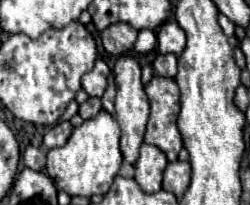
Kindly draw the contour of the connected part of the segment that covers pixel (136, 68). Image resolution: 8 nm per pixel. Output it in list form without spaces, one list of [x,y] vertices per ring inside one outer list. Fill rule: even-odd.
[[[120,54],[116,58],[114,84],[116,84],[116,120],[122,128],[120,150],[122,150],[124,160],[134,164],[138,158],[138,148],[142,144],[146,122],[148,122],[148,112],[150,112],[150,102],[148,102],[144,82],[142,82],[142,68],[140,68],[140,62],[134,54]]]

